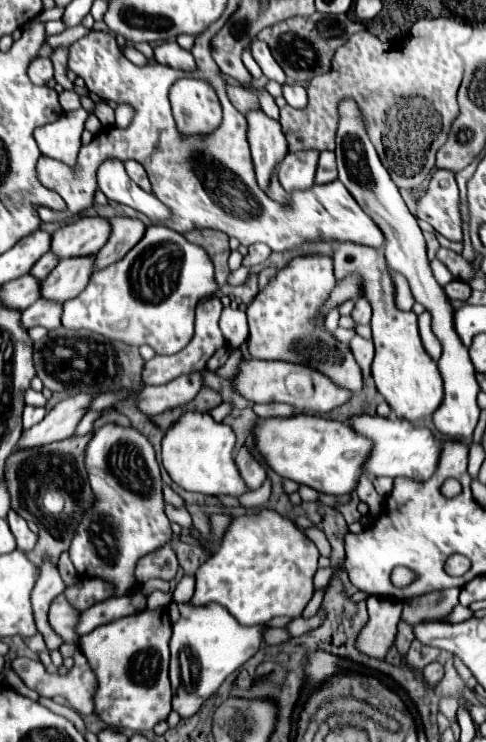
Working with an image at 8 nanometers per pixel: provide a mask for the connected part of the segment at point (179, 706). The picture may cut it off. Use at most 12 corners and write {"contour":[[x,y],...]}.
{"contour":[[182,603],[172,623],[172,709],[194,715],[258,649],[264,627]]}

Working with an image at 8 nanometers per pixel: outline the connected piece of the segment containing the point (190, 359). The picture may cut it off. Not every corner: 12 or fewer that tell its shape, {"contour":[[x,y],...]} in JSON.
{"contour":[[220,299],[196,307],[196,333],[176,355],[144,363],[146,385],[202,371],[226,341]]}

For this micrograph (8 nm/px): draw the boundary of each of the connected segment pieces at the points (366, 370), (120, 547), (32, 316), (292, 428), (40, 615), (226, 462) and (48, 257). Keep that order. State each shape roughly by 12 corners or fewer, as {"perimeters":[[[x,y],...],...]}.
{"perimeters":[[[356,335],[350,341],[362,377],[370,377],[374,343]],[[94,431],[94,507],[70,545],[80,579],[114,595],[172,541],[160,465],[144,435]],[[38,299],[22,313],[28,329],[62,325],[62,303]],[[314,415],[252,427],[282,479],[348,495],[370,441]],[[44,565],[32,589],[34,621],[48,651],[64,641],[48,625],[48,607],[66,589],[60,573]],[[190,411],[162,437],[170,479],[242,495],[234,431]],[[50,251],[40,257],[30,273],[46,279],[56,265],[58,257]]]}

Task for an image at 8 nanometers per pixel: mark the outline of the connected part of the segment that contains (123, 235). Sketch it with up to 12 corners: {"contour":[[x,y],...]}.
{"contour":[[114,217],[96,269],[120,261],[144,237],[138,219]]}

